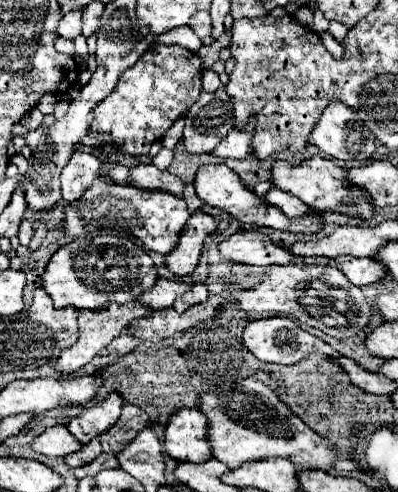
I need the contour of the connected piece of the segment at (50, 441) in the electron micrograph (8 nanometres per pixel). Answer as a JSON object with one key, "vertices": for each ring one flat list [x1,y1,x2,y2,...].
{"vertices":[[54,425,32,441,32,449,36,453,50,457,66,457,70,453,76,453,80,447,82,443,66,429,66,425]]}

